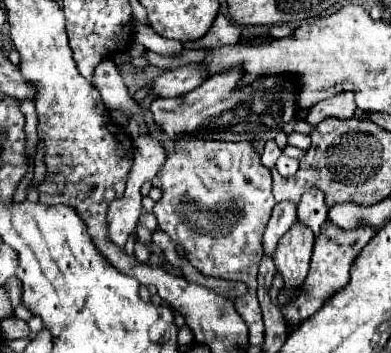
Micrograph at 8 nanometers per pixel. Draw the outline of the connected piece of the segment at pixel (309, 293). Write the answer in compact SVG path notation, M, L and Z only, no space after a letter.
M325 222L321 226L321 234L317 236L315 248L313 248L309 276L303 282L297 296L291 298L291 302L281 308L283 316L287 318L289 324L301 324L309 316L313 316L335 292L339 292L341 288L347 286L351 264L355 262L355 256L359 256L363 246L373 238L373 234L375 234L375 228L367 226L367 224L361 224L361 226L353 228L353 230L343 230L343 228L339 228L339 226L331 224L331 222Z

